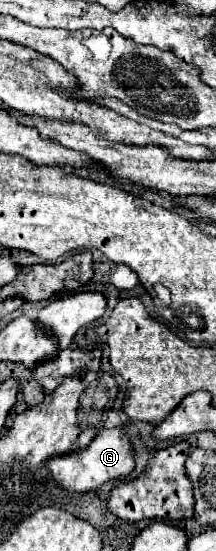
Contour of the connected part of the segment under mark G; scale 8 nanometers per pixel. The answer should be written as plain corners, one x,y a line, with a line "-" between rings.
118,428
102,430
92,440
92,444
86,446
84,450
76,450
74,454
66,454
66,456
48,460
48,470
58,488
70,490
70,492
80,492
80,494
92,492
110,480
128,476
134,470
132,446
130,446
130,440
122,434
122,430
118,430

